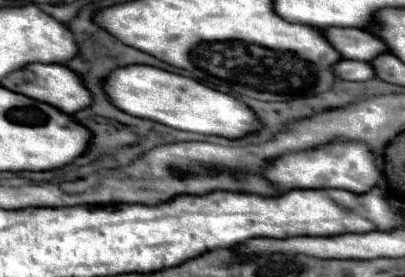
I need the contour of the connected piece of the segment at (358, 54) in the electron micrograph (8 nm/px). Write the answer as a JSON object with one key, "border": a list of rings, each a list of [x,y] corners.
{"border":[[[326,27],[320,29],[322,35],[334,45],[342,59],[358,59],[370,61],[380,53],[386,53],[386,45],[366,31],[358,31],[358,27]]]}

